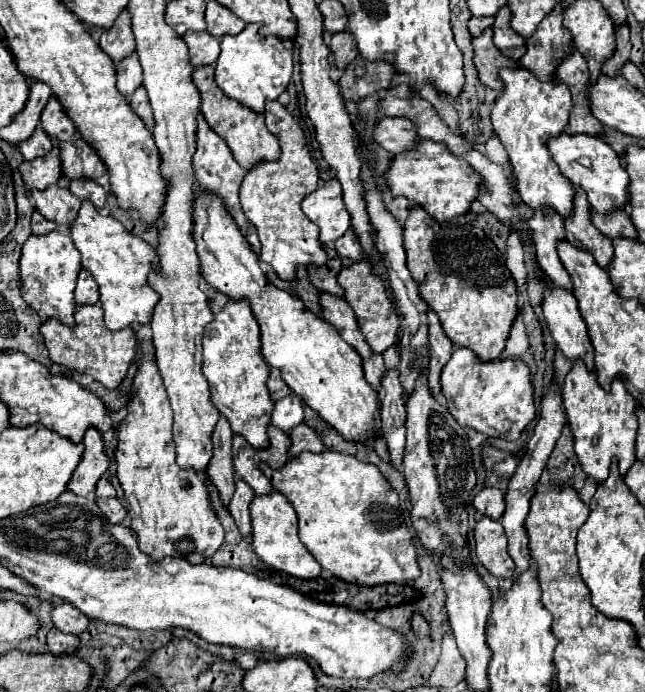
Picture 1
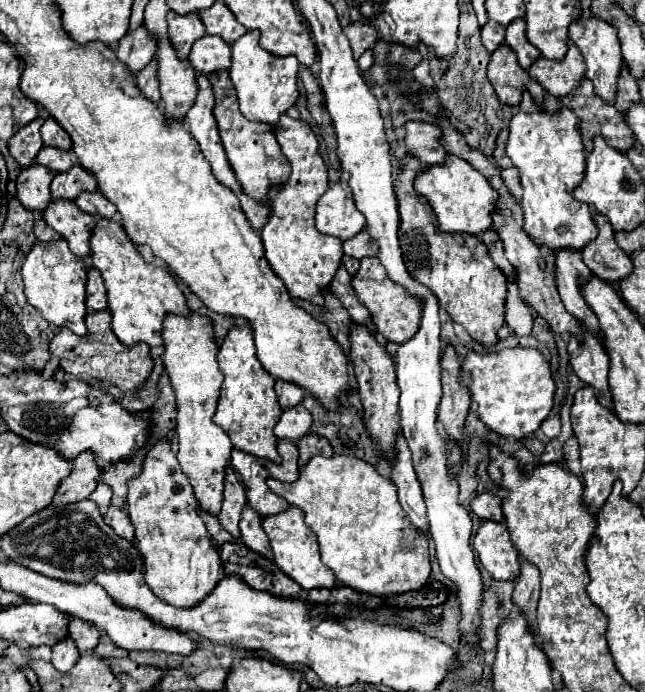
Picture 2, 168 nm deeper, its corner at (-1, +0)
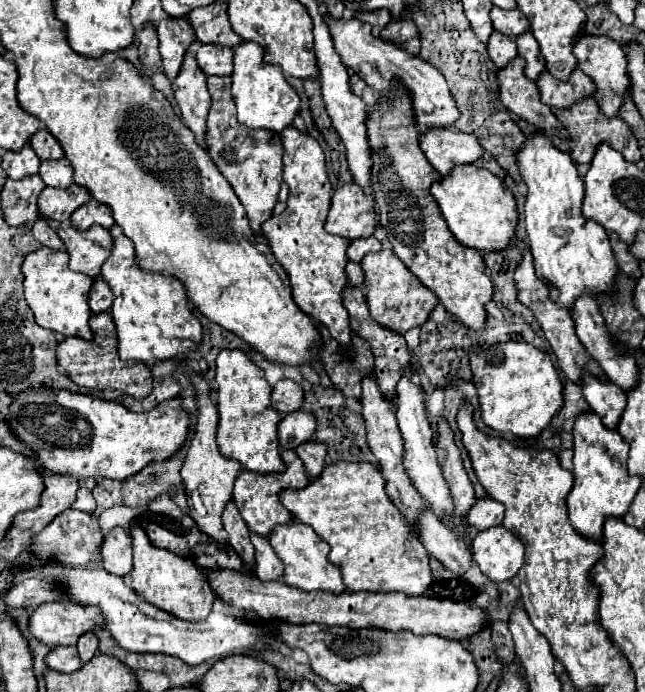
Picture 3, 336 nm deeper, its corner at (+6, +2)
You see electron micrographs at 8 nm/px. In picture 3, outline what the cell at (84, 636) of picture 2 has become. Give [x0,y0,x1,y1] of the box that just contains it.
[78,633,98,663]

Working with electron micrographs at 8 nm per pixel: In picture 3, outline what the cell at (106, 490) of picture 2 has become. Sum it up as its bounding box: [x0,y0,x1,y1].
[72,487,96,513]

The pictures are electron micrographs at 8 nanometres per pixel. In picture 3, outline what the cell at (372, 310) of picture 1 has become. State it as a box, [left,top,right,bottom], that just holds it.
[362,247,438,333]

